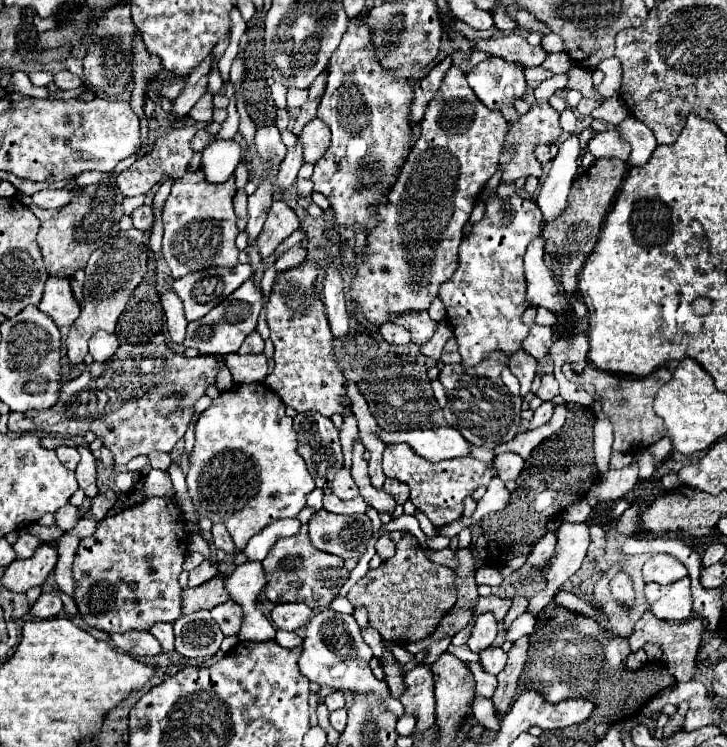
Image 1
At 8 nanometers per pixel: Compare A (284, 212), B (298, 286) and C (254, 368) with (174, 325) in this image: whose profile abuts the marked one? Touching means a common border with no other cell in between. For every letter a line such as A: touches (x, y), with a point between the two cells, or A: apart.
A: apart
B: apart
C: apart

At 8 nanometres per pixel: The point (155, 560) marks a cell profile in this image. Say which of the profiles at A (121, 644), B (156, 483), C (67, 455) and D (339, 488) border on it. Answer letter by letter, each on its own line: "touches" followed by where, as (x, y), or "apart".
A: touches (129, 631)
B: touches (159, 496)
C: apart
D: apart

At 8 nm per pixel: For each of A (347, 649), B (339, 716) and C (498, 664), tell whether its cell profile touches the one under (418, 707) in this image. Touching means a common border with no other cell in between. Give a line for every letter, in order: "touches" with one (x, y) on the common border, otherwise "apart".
A: touches (402, 704)
B: apart
C: apart

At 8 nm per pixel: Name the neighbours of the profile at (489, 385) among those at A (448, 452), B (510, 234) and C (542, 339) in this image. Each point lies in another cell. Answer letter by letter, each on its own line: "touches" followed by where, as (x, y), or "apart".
A: touches (460, 433)
B: touches (484, 358)
C: apart

